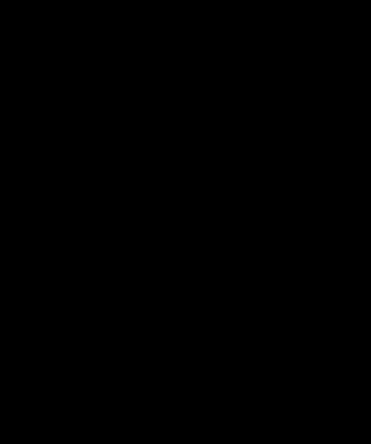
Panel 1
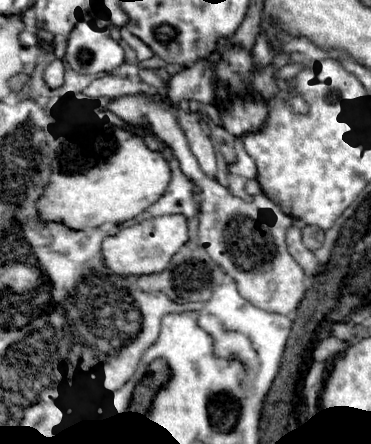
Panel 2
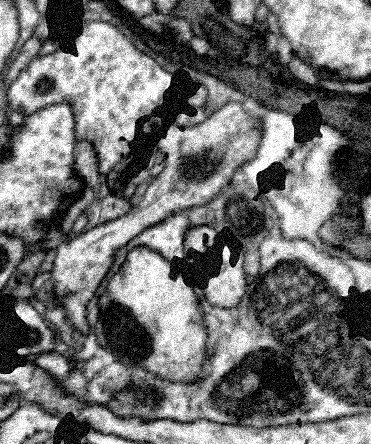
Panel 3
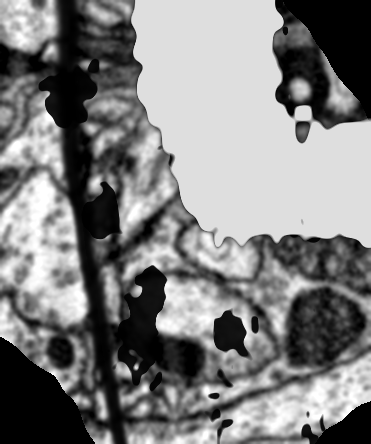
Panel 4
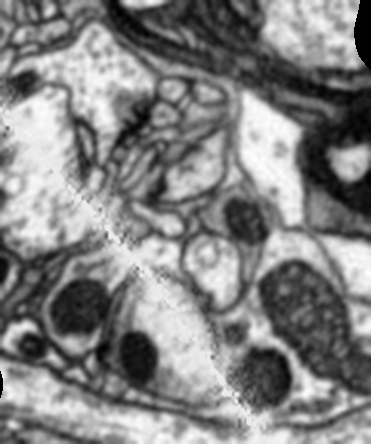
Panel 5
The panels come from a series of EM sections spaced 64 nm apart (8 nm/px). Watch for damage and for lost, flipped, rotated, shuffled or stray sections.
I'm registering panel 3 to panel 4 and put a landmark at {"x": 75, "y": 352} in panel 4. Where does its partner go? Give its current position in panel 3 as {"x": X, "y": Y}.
{"x": 5, "y": 270}

